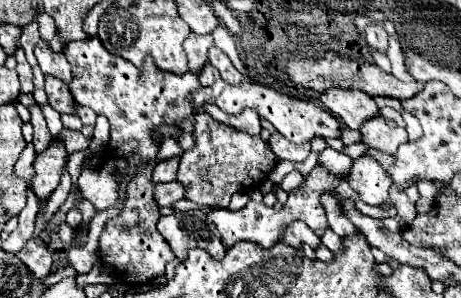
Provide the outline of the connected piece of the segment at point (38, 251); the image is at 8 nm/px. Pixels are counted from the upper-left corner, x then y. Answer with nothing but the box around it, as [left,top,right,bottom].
[17,241,51,279]

